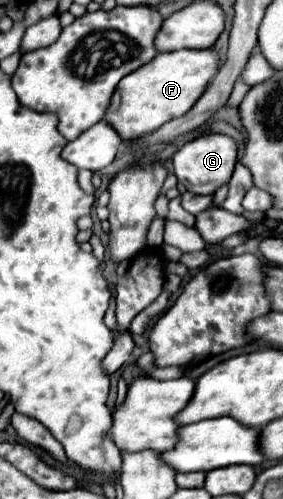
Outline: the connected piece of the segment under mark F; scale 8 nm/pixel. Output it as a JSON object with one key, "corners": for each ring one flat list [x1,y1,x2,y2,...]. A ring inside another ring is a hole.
{"corners":[[213,48,157,54,149,64,137,68,119,82,119,88,115,90,111,106,103,120,107,120,123,140,133,140,141,134,153,132,165,122,187,114,217,72,219,54]]}

